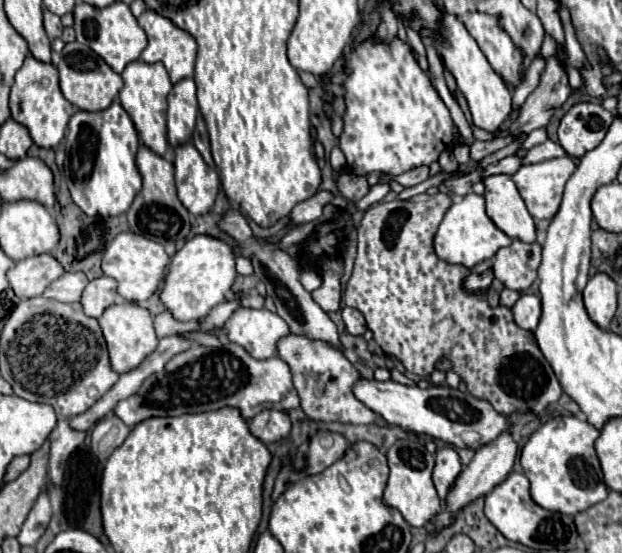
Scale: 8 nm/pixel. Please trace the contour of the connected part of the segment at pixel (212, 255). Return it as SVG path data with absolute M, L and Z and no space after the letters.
M196 235L188 239L186 245L172 257L168 275L164 279L164 289L160 293L160 301L176 321L198 321L206 317L206 313L214 305L226 299L234 279L236 269L232 249L220 239Z

